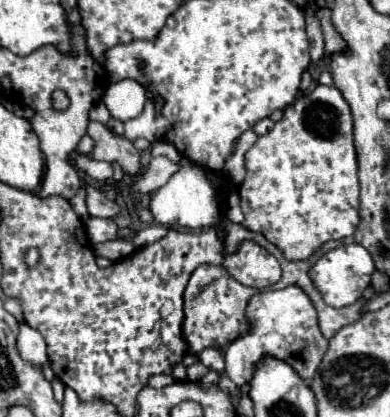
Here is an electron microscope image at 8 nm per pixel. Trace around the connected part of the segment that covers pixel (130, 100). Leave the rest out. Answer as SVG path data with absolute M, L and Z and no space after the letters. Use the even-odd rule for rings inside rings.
M125 79L115 85L109 85L103 97L103 103L107 105L113 119L119 119L125 123L141 113L145 99L147 99L145 89L137 81Z

